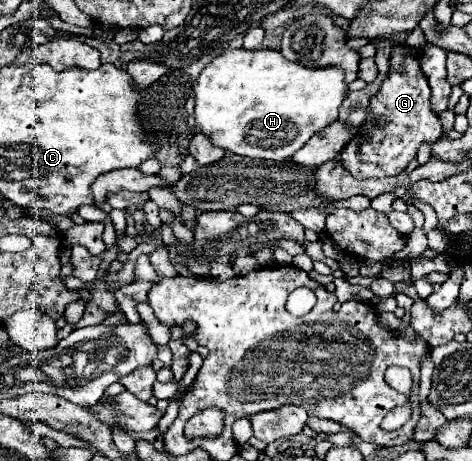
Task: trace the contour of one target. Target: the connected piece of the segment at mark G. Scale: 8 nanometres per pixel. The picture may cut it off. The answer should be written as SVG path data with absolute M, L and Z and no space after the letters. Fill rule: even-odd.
M394 47L390 57L390 73L382 81L380 91L370 97L366 121L360 125L360 137L352 139L340 153L340 161L358 179L388 177L398 175L416 157L422 143L434 145L442 137L440 117L432 111L430 85L420 71L418 59L406 47ZM384 115L388 119L386 127L376 127L374 119Z

